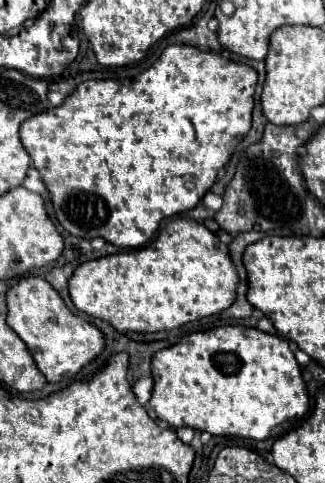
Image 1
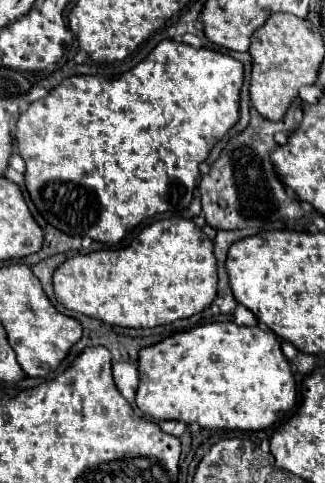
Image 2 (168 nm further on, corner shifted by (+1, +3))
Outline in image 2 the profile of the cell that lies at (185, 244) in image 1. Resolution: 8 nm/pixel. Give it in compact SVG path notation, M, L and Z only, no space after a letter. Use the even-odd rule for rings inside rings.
M171 217L149 223L121 249L93 251L61 263L53 273L57 301L109 325L149 329L191 317L217 297L213 241L189 219Z

